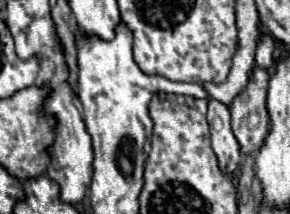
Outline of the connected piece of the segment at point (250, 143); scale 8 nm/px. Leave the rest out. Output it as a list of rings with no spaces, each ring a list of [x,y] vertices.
[[[254,67],[246,89],[230,103],[232,131],[240,143],[242,153],[256,151],[268,133],[268,111],[266,111],[266,89],[268,71]]]

